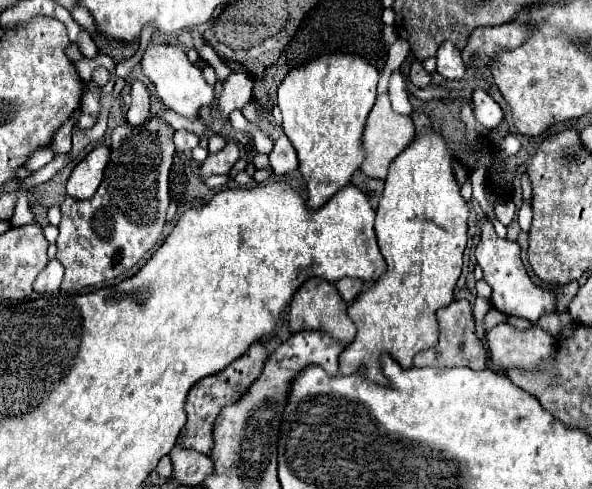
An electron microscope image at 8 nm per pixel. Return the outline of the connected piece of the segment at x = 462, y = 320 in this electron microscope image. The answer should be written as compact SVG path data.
M454 300L452 304L438 310L438 322L440 322L440 338L438 344L418 352L414 356L416 366L468 366L472 370L484 370L488 366L488 348L484 346L484 340L476 336L476 320L472 316L472 308L468 300Z

